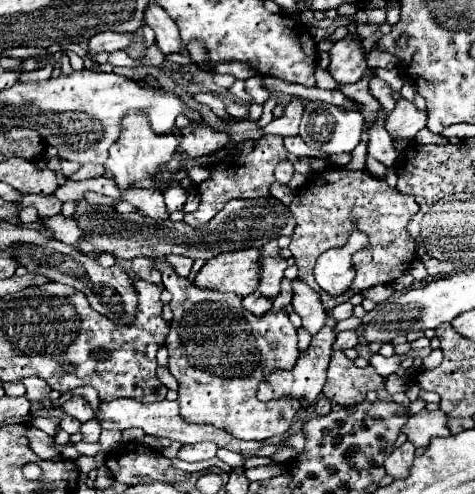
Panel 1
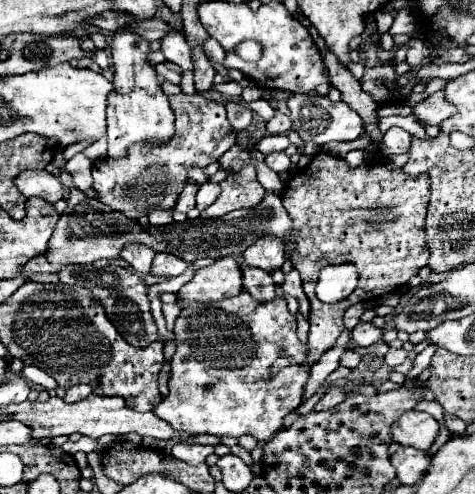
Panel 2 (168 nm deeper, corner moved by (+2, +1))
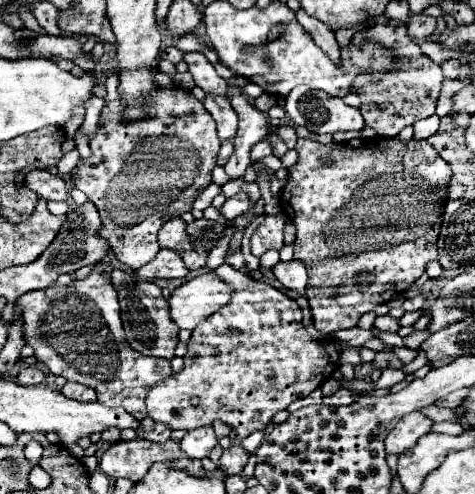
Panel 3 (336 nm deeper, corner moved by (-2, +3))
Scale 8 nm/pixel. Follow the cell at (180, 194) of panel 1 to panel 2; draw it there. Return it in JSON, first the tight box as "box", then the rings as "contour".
{"box":[173,185,197,213],"contour":[[[185,185],[185,189],[179,193],[177,197],[177,203],[173,207],[173,211],[181,211],[181,213],[187,213],[195,207],[195,193],[197,193],[197,185]]]}

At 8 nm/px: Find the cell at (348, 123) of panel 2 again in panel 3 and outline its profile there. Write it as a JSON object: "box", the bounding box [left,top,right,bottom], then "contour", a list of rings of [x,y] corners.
{"box":[285,85,365,133],"contour":[[[307,85],[295,87],[285,97],[285,111],[293,127],[303,125],[311,133],[359,131],[365,125],[359,109],[345,105],[339,97],[329,97],[327,93]]]}

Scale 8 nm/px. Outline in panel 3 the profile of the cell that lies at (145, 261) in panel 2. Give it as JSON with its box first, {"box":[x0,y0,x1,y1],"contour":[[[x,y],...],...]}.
{"box":[71,87,221,269],"contour":[[[159,87],[157,93],[153,93],[153,97],[145,101],[145,117],[139,117],[139,121],[129,121],[123,111],[125,101],[121,99],[105,103],[105,107],[101,109],[97,131],[89,139],[91,157],[79,159],[71,177],[75,177],[75,187],[81,189],[97,207],[101,217],[99,235],[109,243],[109,249],[121,263],[131,269],[139,269],[157,255],[157,233],[163,221],[171,221],[173,217],[181,217],[183,213],[191,211],[197,193],[211,183],[211,171],[215,167],[221,141],[217,137],[215,121],[205,111],[203,103],[189,91],[179,87]]]}

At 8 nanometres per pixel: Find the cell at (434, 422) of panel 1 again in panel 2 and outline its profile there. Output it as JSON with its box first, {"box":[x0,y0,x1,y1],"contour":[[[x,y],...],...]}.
{"box":[391,411,439,451],"contour":[[[407,411],[393,423],[391,433],[393,441],[397,441],[399,445],[409,445],[427,451],[439,435],[439,423],[429,413]]]}

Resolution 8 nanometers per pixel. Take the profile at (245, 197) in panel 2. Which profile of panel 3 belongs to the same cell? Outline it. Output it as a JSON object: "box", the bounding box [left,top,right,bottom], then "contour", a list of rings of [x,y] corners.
{"box":[221,193,253,221],"contour":[[[237,193],[235,197],[227,199],[225,205],[221,207],[221,213],[227,217],[227,221],[233,221],[239,215],[245,215],[249,209],[253,207],[253,203],[249,201],[247,193]]]}

